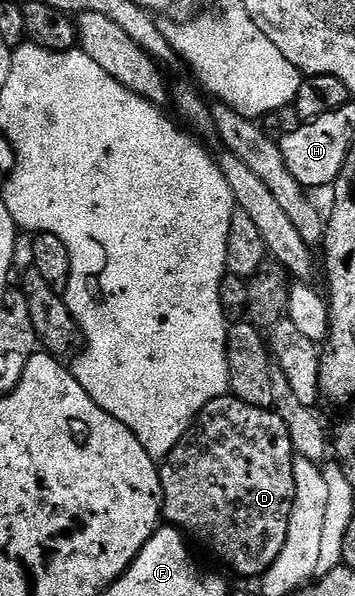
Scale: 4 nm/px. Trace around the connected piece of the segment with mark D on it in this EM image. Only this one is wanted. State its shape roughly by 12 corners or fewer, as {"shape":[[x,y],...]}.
{"shape":[[216,398],[160,466],[162,518],[244,578],[278,560],[286,424]]}

